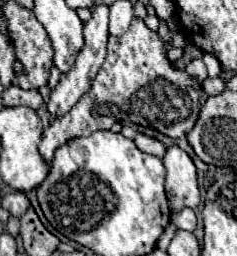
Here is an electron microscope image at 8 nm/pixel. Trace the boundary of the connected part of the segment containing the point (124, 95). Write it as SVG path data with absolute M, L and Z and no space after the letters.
M135 17L131 21L131 27L127 29L125 35L121 37L109 37L109 45L107 45L107 57L103 67L99 69L97 77L93 79L91 89L79 99L79 103L61 119L53 119L51 125L43 131L43 141L39 145L39 153L43 157L43 161L47 165L53 163L53 155L55 151L65 145L69 139L73 137L81 137L81 135L91 135L99 129L99 121L101 121L101 129L111 129L113 123L133 123L133 125L141 125L141 127L151 127L171 139L179 139L183 135L187 135L193 127L195 121L199 117L201 111L201 103L199 103L199 93L201 93L201 85L199 81L189 75L187 71L179 71L167 57L167 51L173 47L185 47L185 35L183 33L173 33L173 37L169 41L163 41L159 37L157 31L151 31L143 19Z

